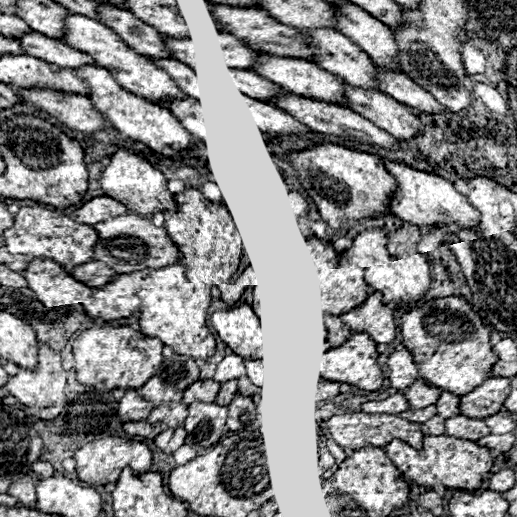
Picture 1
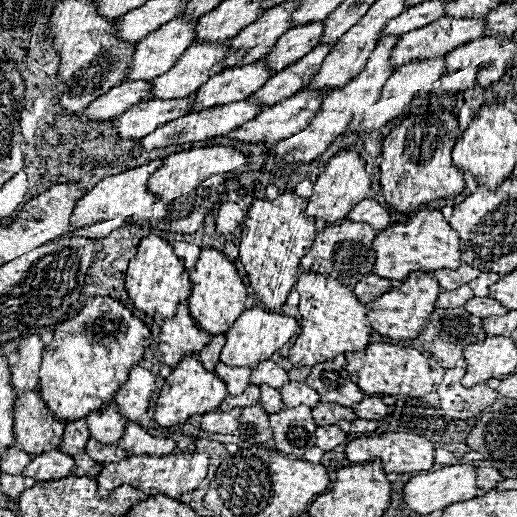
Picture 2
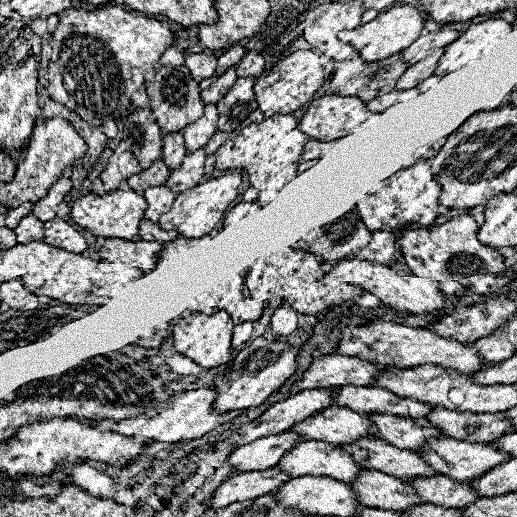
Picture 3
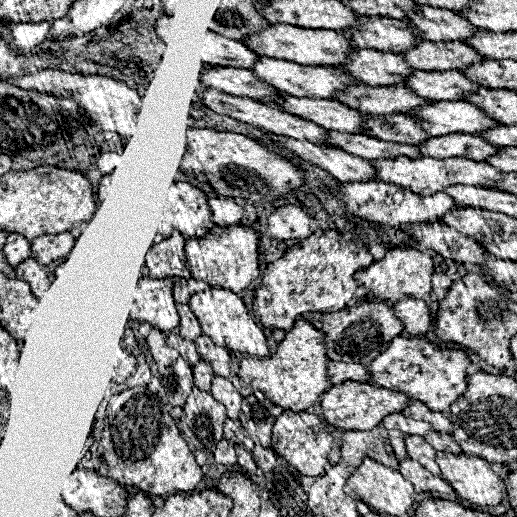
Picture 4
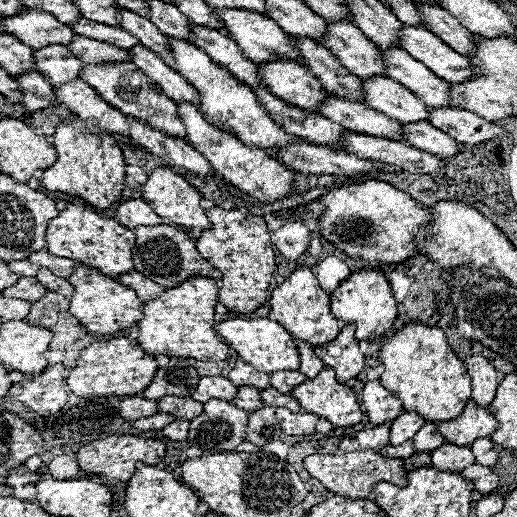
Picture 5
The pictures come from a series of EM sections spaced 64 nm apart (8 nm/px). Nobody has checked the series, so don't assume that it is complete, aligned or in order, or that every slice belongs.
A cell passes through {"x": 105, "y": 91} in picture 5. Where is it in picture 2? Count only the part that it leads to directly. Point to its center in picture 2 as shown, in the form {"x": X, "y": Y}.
{"x": 442, "y": 36}

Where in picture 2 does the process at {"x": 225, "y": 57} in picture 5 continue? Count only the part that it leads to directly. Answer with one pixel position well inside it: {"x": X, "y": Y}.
{"x": 353, "y": 8}

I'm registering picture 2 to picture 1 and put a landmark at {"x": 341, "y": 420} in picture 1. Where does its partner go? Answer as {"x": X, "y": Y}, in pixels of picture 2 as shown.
{"x": 196, "y": 459}

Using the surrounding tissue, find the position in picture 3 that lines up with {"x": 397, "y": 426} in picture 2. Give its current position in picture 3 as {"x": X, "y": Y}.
{"x": 260, "y": 39}

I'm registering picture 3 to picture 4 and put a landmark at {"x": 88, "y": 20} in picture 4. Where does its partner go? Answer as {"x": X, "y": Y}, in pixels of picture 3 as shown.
{"x": 134, "y": 493}

